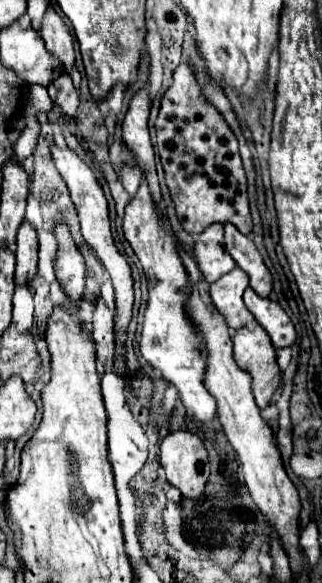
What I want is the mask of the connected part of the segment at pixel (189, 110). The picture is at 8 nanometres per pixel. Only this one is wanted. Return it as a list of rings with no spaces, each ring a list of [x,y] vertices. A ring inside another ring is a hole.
[[[187,62],[177,66],[173,84],[161,100],[155,134],[161,166],[165,170],[165,184],[183,230],[189,234],[201,234],[211,222],[231,222],[241,234],[249,234],[253,222],[237,140],[221,114],[203,98],[193,68]]]

